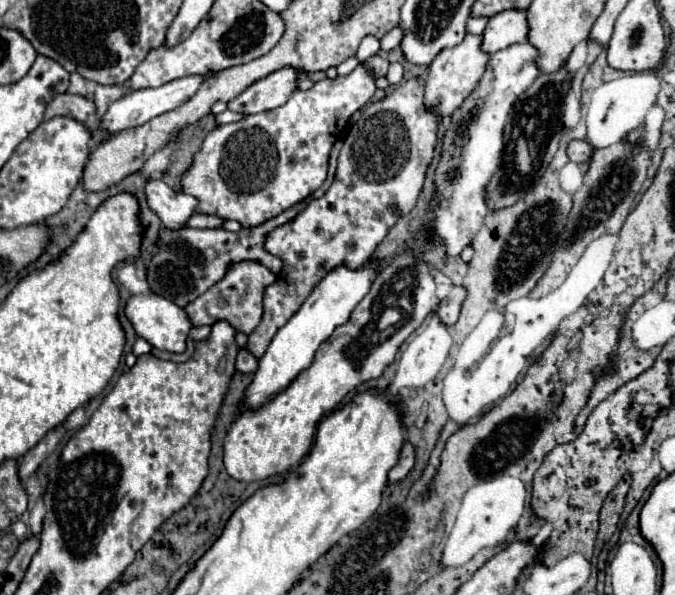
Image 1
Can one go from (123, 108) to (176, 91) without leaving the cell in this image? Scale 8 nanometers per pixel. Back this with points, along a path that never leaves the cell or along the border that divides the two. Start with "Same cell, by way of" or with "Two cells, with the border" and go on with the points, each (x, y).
Same cell, by way of (151, 100)

